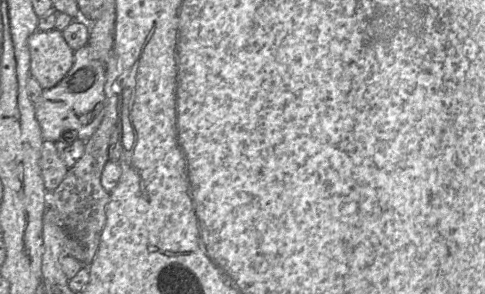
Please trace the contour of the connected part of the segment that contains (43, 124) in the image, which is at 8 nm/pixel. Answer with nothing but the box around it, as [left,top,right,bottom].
[34,44,106,142]

